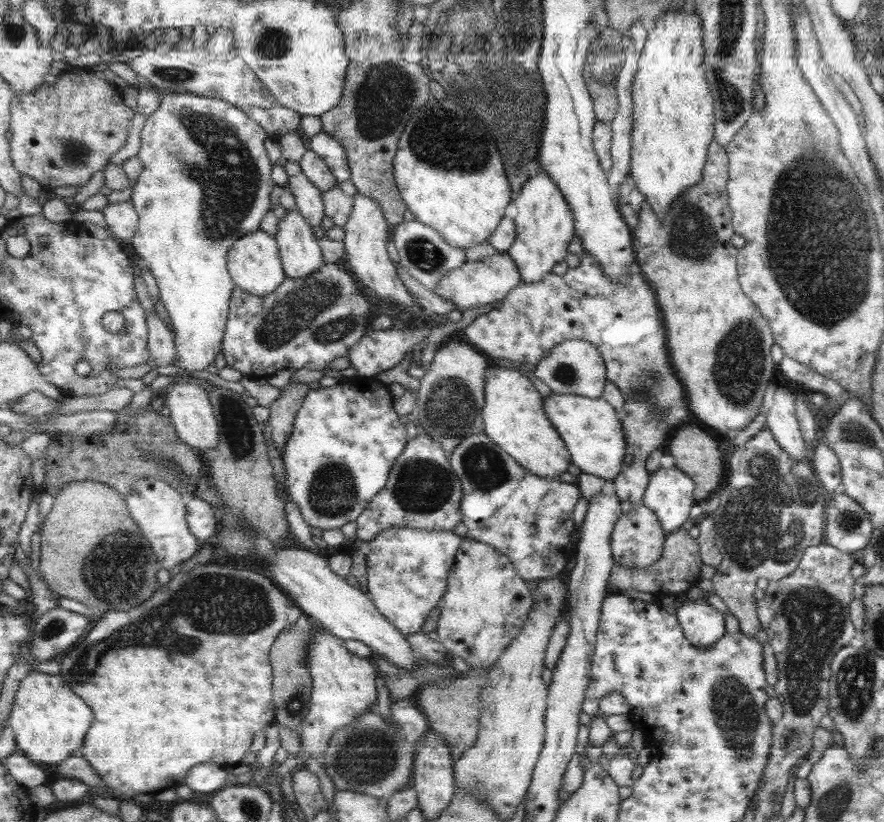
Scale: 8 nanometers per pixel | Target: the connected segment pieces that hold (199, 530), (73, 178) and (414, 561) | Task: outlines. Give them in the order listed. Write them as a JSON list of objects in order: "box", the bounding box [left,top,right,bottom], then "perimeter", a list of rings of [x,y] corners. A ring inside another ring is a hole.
[{"box":[188,496,219,540],"perimeter":[[[201,496],[188,497],[188,524],[192,533],[198,538],[207,540],[215,534],[219,517],[214,508]]]},{"box":[9,67,135,188],"perimeter":[[[71,67],[65,70],[62,75],[57,76],[57,81],[54,84],[44,83],[44,85],[37,91],[31,94],[17,94],[12,103],[12,125],[11,134],[9,138],[11,141],[11,154],[13,157],[14,165],[17,167],[19,172],[23,175],[32,177],[34,180],[38,181],[40,185],[47,185],[52,188],[61,188],[63,186],[82,186],[87,184],[95,172],[99,170],[105,170],[110,163],[111,157],[117,154],[127,143],[128,136],[130,133],[130,128],[132,125],[132,120],[135,117],[134,110],[131,110],[121,97],[121,89],[115,86],[115,84],[110,83],[106,79],[99,78],[95,76],[94,72],[86,67]]]},{"box":[363,527,463,634],"perimeter":[[[411,527],[386,528],[375,540],[369,541],[368,547],[363,547],[368,556],[368,590],[376,607],[390,620],[402,633],[415,634],[421,632],[431,611],[442,604],[448,592],[448,579],[453,565],[456,563],[457,553],[463,538],[452,531],[425,530]],[[413,584],[421,584],[429,594],[415,594],[411,588]]]}]

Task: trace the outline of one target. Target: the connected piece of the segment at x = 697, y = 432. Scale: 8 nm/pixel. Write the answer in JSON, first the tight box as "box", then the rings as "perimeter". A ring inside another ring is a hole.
{"box":[668,424,723,504],"perimeter":[[[696,424],[680,427],[670,442],[668,452],[675,459],[675,467],[683,470],[693,482],[696,482],[694,494],[698,504],[717,493],[715,488],[723,480],[723,454],[717,448],[717,440],[711,434],[707,434],[704,427]]]}

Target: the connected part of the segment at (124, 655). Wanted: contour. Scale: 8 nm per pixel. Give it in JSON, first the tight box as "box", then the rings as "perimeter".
{"box":[61,564,303,800],"perimeter":[[[217,564],[199,565],[195,569],[173,576],[159,594],[155,594],[133,612],[109,612],[88,635],[76,643],[63,657],[61,676],[65,682],[93,709],[97,720],[89,730],[89,736],[81,748],[81,754],[96,769],[107,788],[112,788],[119,799],[132,800],[135,794],[155,794],[170,787],[186,784],[185,779],[193,767],[201,763],[215,763],[231,771],[241,769],[241,760],[251,750],[255,734],[267,729],[276,722],[276,701],[274,692],[274,670],[272,667],[272,648],[276,640],[294,626],[303,616],[300,605],[283,589],[279,589],[267,574],[253,570],[237,570]]]}

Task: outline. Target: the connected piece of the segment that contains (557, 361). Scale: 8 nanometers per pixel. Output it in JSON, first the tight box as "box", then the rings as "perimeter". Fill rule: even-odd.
{"box":[535,340,608,399],"perimeter":[[[566,340],[552,348],[540,364],[535,365],[535,376],[549,386],[552,392],[559,394],[576,394],[593,399],[601,399],[608,371],[600,349],[588,340]]]}

